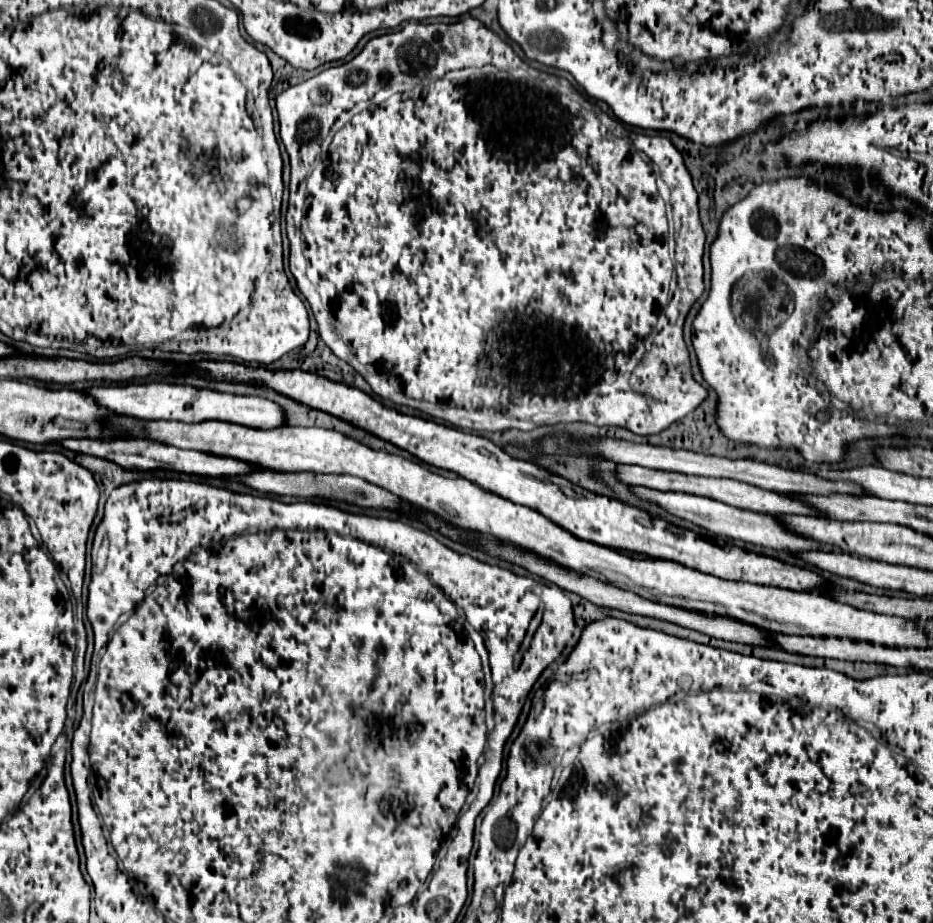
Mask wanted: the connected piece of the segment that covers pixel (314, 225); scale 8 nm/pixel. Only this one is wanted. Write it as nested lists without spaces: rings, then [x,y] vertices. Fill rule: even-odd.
[[[465,17],[451,25],[407,23],[405,27],[401,27],[401,31],[391,31],[381,37],[373,37],[363,47],[363,51],[351,61],[343,65],[333,65],[307,81],[289,87],[277,97],[281,139],[291,157],[289,191],[297,191],[300,183],[307,178],[301,235],[297,234],[291,218],[288,218],[286,224],[291,246],[289,269],[297,281],[299,291],[305,295],[313,309],[313,315],[319,323],[321,339],[339,359],[347,361],[371,385],[373,393],[377,393],[383,401],[407,405],[431,415],[433,419],[443,419],[453,423],[455,427],[473,431],[531,431],[535,425],[585,421],[595,423],[599,427],[619,425],[639,435],[651,435],[663,431],[671,423],[695,411],[707,399],[709,391],[693,379],[691,359],[683,339],[685,317],[693,303],[705,291],[705,231],[699,219],[697,191],[691,183],[691,175],[685,167],[685,161],[681,159],[677,147],[673,147],[673,143],[661,135],[649,137],[631,133],[635,145],[633,147],[629,141],[629,133],[625,133],[625,137],[615,135],[601,123],[601,119],[593,111],[587,111],[577,101],[573,101],[567,91],[567,85],[571,87],[571,83],[563,77],[529,67],[513,51],[513,47],[507,41],[503,41],[497,33],[493,33],[485,23],[481,23],[475,17]],[[381,91],[385,91],[387,95],[381,103],[375,103],[375,97]],[[349,109],[355,109],[355,117],[345,125],[345,129],[338,131],[342,126],[336,124],[336,121]],[[639,153],[645,153],[653,163],[657,163],[657,167],[645,161]],[[673,219],[677,241],[677,253],[674,258],[677,259],[677,269],[667,247],[667,234],[669,230],[674,229]],[[677,273],[679,283],[687,287],[687,299],[679,299],[683,301],[679,303],[683,305],[683,309],[669,317],[669,325],[655,335],[651,349],[647,351],[645,341],[657,325],[659,311],[668,304],[671,275],[675,275],[677,281]],[[639,365],[641,369],[645,369],[645,377],[641,377],[641,381],[631,381],[633,371]]]

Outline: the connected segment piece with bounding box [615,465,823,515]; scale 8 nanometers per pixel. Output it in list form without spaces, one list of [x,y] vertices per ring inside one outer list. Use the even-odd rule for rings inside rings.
[[[617,465],[615,467],[615,477],[627,485],[645,485],[651,489],[661,489],[661,491],[683,491],[683,493],[693,493],[693,495],[703,495],[709,499],[723,501],[727,505],[739,507],[739,509],[749,509],[757,513],[769,513],[769,515],[785,515],[785,513],[795,513],[795,515],[823,515],[817,509],[811,509],[803,505],[801,501],[795,501],[791,497],[765,491],[759,487],[753,487],[749,483],[741,483],[735,479],[715,479],[715,477],[701,477],[701,475],[681,475],[681,473],[669,473],[669,471],[649,471],[647,467],[637,467],[637,465]]]

